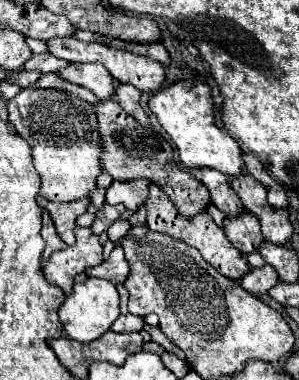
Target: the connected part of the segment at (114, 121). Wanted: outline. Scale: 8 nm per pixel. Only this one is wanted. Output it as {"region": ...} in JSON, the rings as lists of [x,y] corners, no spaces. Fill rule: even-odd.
{"region":[[[114,99],[98,101],[94,105],[94,111],[98,117],[98,129],[100,129],[100,137],[102,137],[100,165],[106,173],[110,173],[118,181],[136,179],[136,177],[154,181],[174,201],[176,209],[184,217],[192,217],[192,215],[200,213],[210,203],[208,189],[206,187],[202,189],[202,183],[198,179],[194,179],[190,173],[182,171],[176,165],[170,141],[164,137],[164,133],[160,129],[140,127],[140,123],[136,123],[136,119],[126,115]]]}

